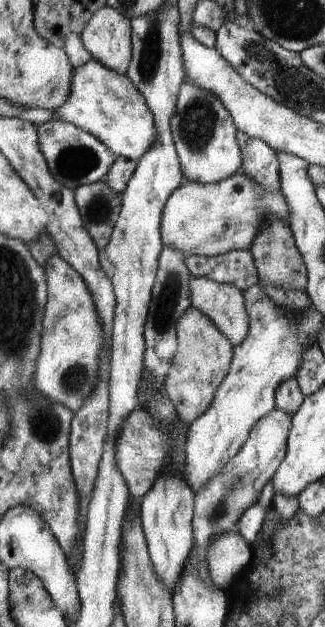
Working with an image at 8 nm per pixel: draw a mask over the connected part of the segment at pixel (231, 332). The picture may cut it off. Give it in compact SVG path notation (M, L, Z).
M191 276L189 299L191 306L205 314L234 347L248 336L249 313L239 288L206 277Z

